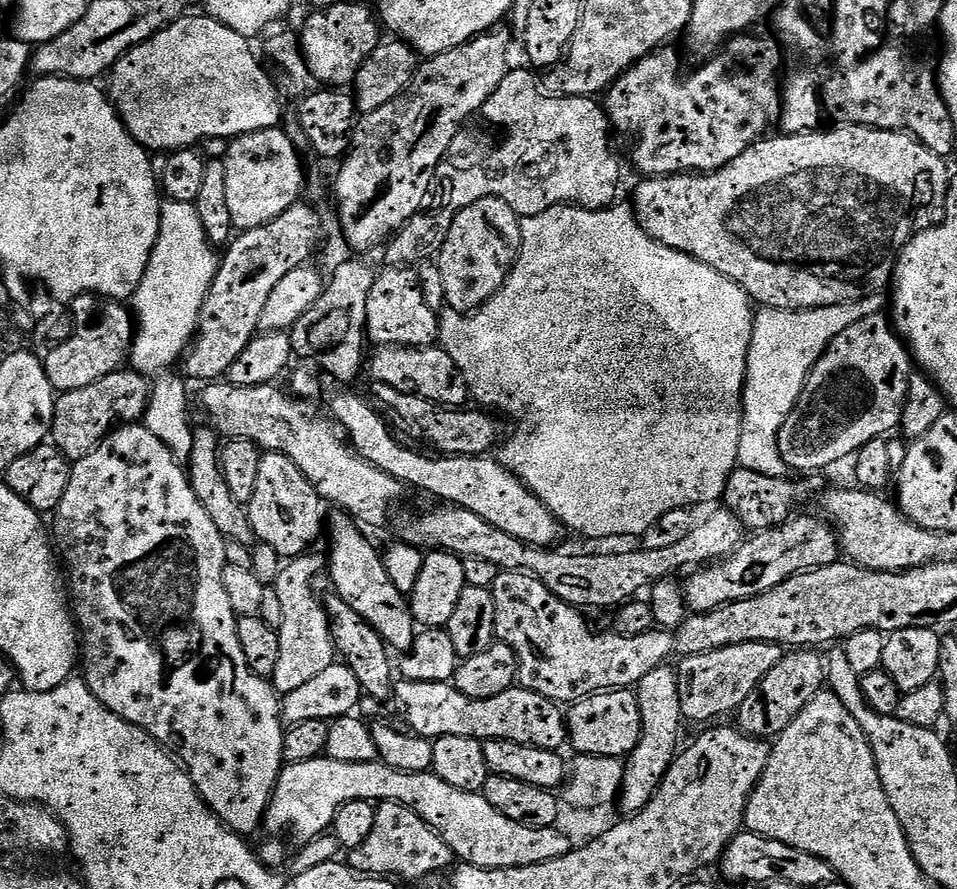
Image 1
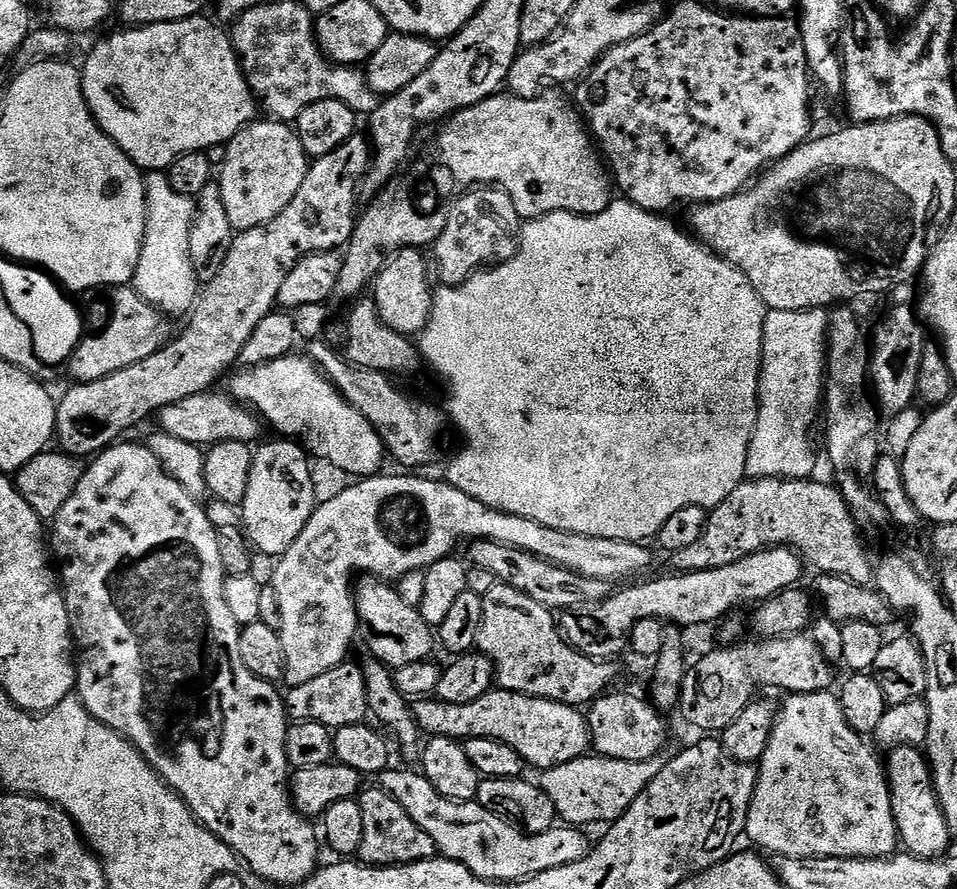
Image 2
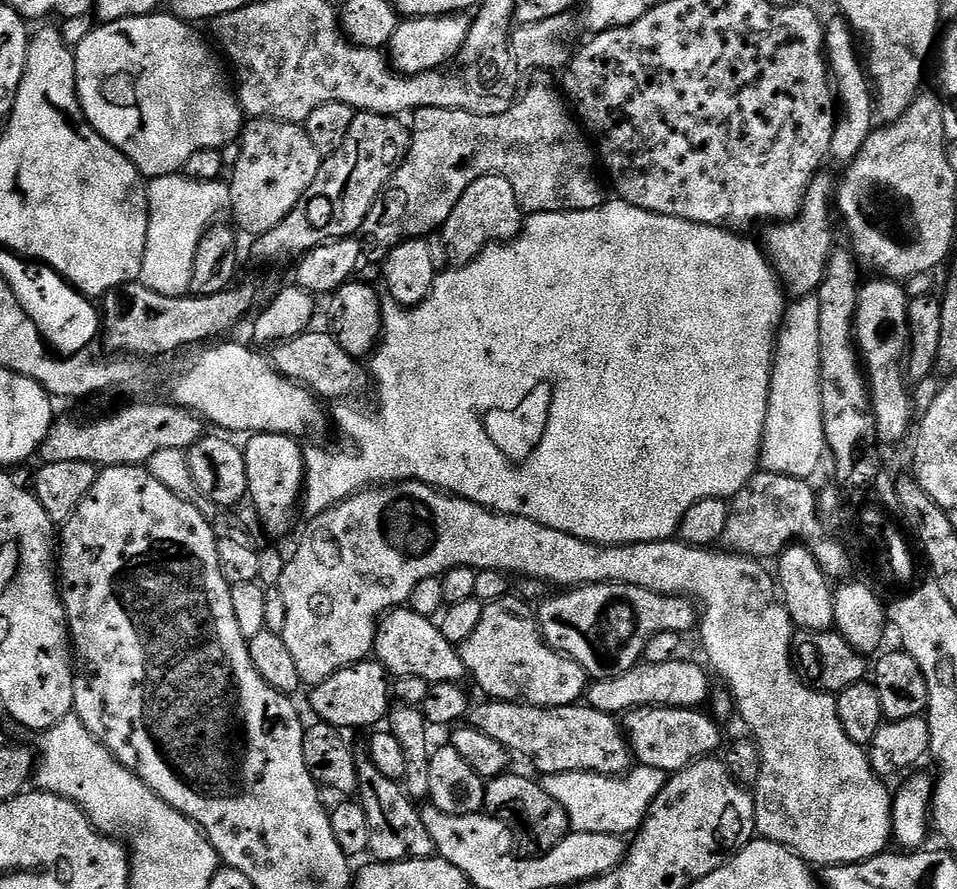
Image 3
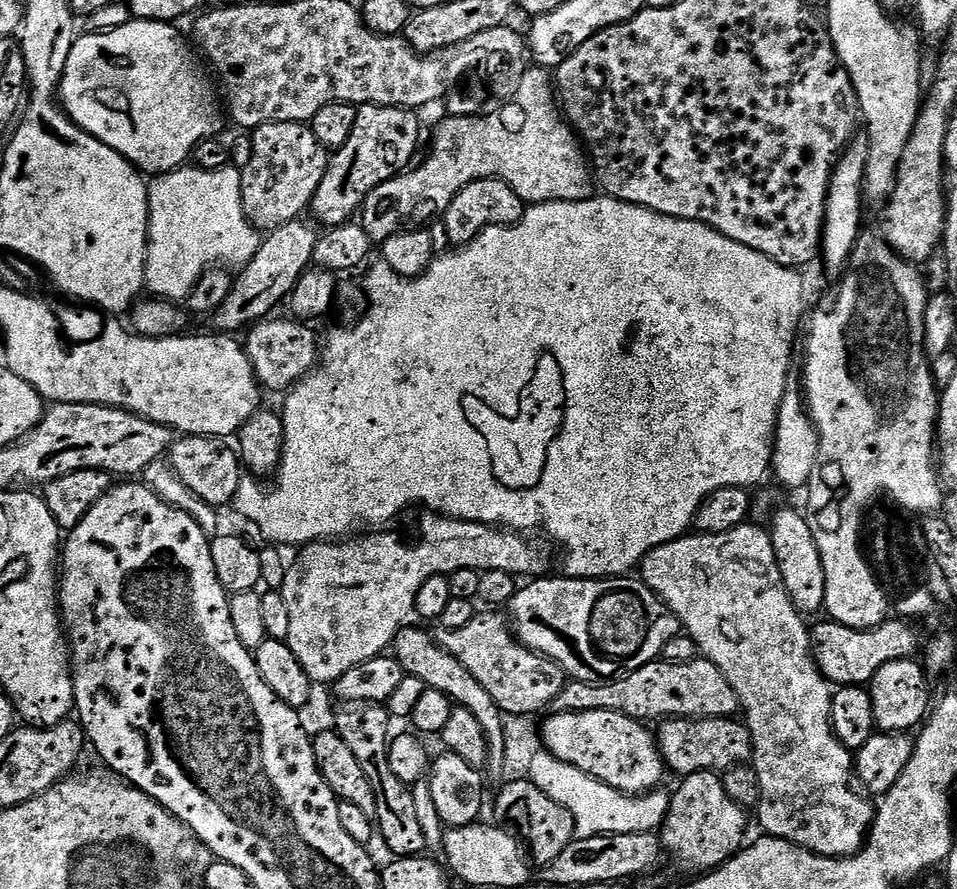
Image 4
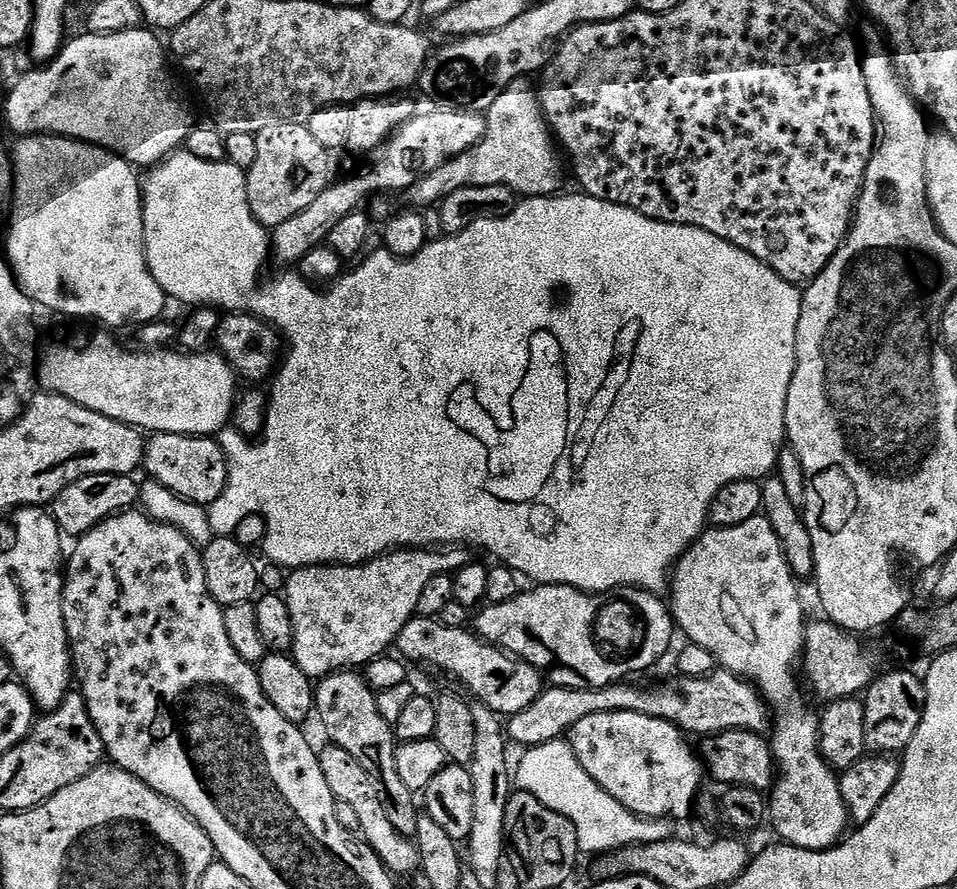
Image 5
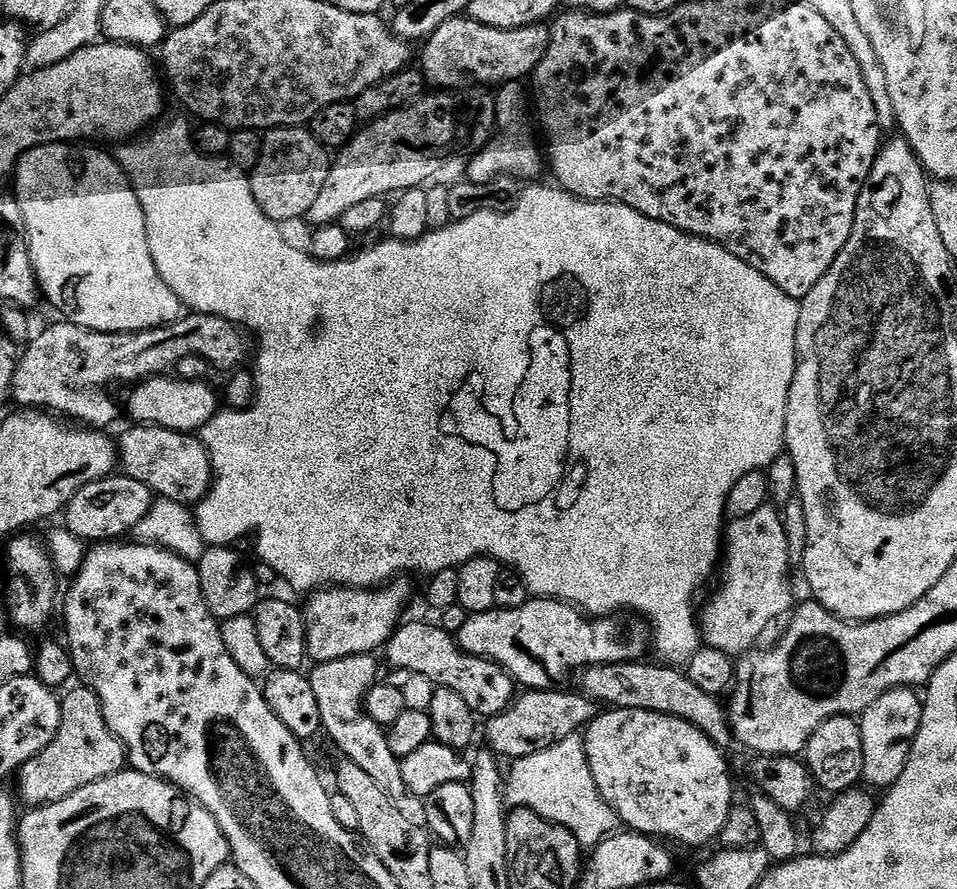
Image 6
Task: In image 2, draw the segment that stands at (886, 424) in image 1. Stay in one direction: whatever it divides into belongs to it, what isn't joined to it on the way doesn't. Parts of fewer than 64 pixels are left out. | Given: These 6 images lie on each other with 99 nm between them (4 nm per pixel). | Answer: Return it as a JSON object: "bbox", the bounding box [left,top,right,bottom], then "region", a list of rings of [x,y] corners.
{"bbox":[870,304,926,417],"region":[[[900,304],[889,310],[884,324],[877,326],[873,336],[871,333],[870,384],[873,389],[876,387],[875,399],[878,401],[879,411],[885,417],[906,411],[911,406],[912,399],[917,399],[918,374],[926,347],[924,332],[926,333],[926,328],[917,309],[913,305],[911,308],[908,304]]]}

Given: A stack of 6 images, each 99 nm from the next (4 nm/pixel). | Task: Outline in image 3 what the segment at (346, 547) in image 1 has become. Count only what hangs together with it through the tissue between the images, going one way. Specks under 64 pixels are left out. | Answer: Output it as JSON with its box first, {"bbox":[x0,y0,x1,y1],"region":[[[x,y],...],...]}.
{"bbox":[374,606,466,686],"region":[[[408,606],[393,608],[381,619],[376,633],[374,656],[393,677],[422,678],[429,686],[442,682],[455,684],[466,676],[457,645],[447,641],[429,617],[412,611]]]}

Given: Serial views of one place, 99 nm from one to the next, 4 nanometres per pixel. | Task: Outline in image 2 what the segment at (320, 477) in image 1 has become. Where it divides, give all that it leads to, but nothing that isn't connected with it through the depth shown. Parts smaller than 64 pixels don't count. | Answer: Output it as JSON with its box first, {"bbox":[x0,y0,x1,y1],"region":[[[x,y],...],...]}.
{"bbox":[158,390,262,446],"region":[[[209,390],[202,394],[194,394],[194,398],[182,398],[182,402],[174,402],[170,406],[160,409],[158,413],[159,431],[167,436],[178,438],[187,444],[211,446],[240,440],[251,445],[252,440],[259,441],[262,421],[255,412],[249,410],[241,401],[233,400],[231,395],[220,393],[220,390]]]}

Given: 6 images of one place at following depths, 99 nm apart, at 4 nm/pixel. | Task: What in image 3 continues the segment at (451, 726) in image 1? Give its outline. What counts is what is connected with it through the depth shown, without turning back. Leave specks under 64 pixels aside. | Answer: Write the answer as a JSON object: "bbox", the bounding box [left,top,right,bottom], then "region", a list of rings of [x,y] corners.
{"bbox":[466,700,634,776],"region":[[[488,700],[469,711],[466,720],[482,734],[490,734],[494,742],[502,742],[509,753],[529,756],[540,774],[566,774],[567,772],[597,772],[603,776],[622,776],[633,767],[634,757],[624,734],[621,721],[615,715],[599,712],[587,706],[571,704],[565,708],[535,708],[511,700]]]}

